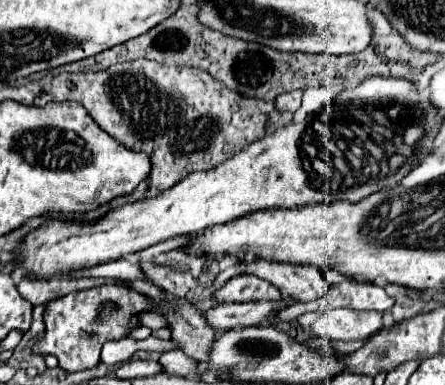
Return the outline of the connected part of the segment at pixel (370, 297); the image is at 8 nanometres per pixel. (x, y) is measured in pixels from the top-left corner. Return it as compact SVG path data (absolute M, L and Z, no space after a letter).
M343 279L341 283L329 285L329 291L325 291L323 297L309 301L309 303L291 303L277 311L275 319L279 321L291 321L297 319L303 313L317 311L319 315L335 309L335 307L353 307L357 311L373 309L373 311L387 311L393 307L393 299L385 293L383 287L365 283L365 281L355 281L355 279Z

